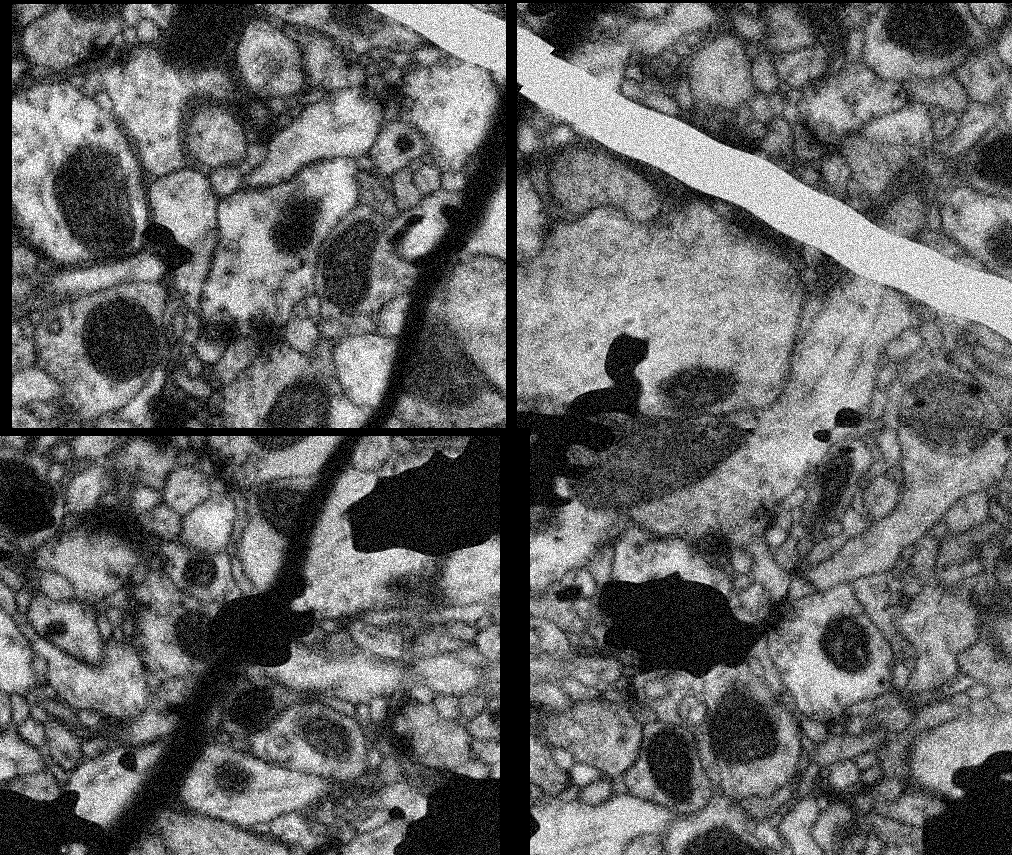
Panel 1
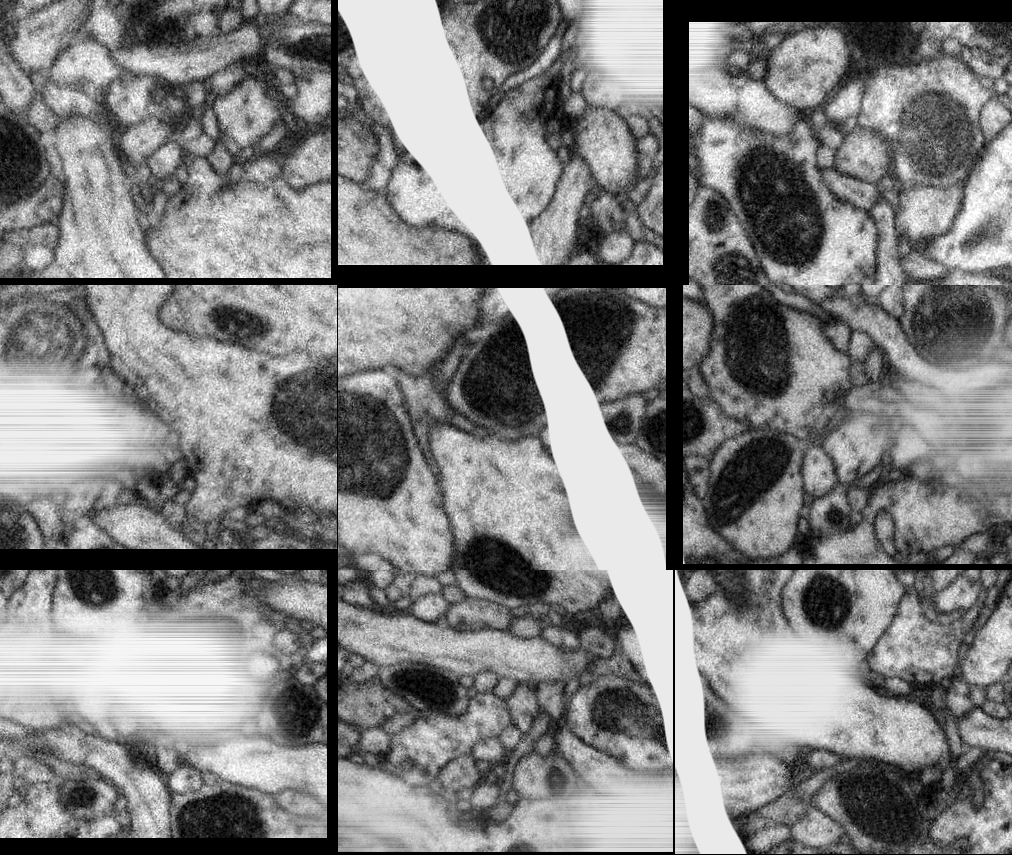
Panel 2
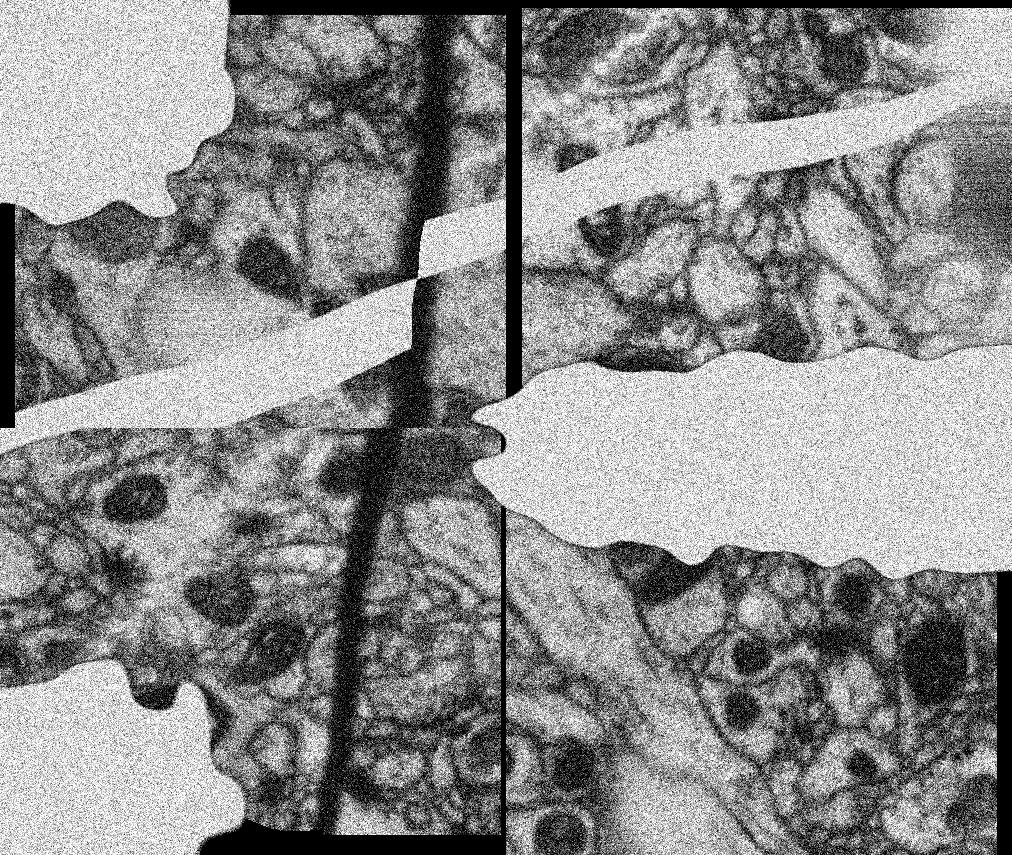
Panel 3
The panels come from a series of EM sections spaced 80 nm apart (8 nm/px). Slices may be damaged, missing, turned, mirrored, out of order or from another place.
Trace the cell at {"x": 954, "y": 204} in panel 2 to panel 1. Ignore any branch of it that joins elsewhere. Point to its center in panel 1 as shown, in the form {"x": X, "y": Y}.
{"x": 183, "y": 233}

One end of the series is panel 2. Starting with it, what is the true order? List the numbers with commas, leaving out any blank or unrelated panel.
2, 1, 3

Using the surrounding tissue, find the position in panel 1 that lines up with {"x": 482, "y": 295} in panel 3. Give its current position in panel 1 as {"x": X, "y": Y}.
{"x": 543, "y": 300}

